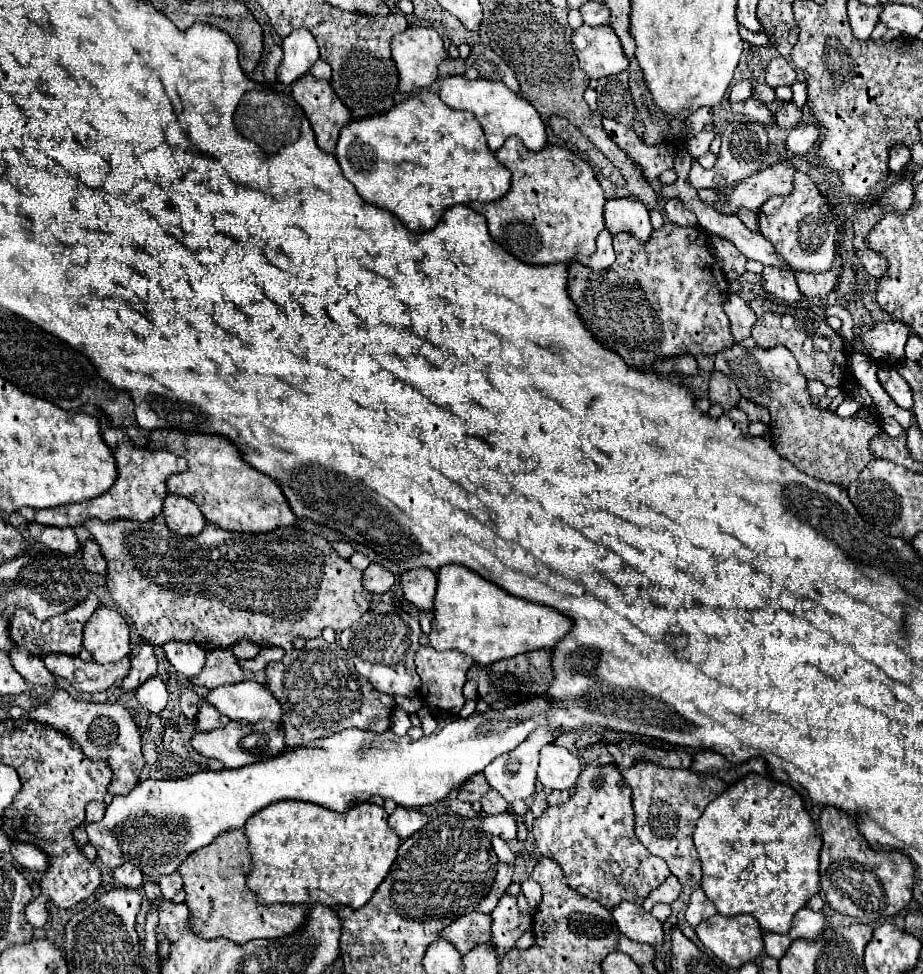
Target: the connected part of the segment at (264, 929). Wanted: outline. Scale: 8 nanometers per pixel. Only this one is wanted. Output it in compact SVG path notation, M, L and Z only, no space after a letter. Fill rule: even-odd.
M229 830L215 838L209 846L189 854L179 866L183 878L183 890L187 892L185 904L191 910L191 928L201 938L227 938L237 944L245 944L257 938L283 938L291 936L305 924L309 908L259 904L253 890L247 886L247 873L251 870L251 854L247 850L247 838L243 830Z

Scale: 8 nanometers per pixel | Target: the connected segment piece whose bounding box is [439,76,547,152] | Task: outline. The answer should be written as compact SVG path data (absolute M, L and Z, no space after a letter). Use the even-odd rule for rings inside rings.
M447 76L441 80L439 98L453 110L473 112L475 118L481 122L487 144L493 152L497 152L509 136L517 136L529 150L541 150L547 142L545 126L543 126L537 110L533 110L533 106L525 98L511 92L503 82L469 80L465 76Z

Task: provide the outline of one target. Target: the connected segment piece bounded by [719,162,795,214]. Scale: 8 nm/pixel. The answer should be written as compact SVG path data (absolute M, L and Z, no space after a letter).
M779 162L779 164L769 166L763 172L757 172L741 180L725 196L725 202L719 212L723 214L737 214L739 210L757 212L767 198L791 194L793 174L795 174L793 166L789 166L787 162Z

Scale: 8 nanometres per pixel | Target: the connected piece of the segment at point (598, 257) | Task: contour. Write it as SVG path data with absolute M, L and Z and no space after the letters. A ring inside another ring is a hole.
M603 230L599 236L597 236L597 250L593 256L579 256L577 262L579 264L585 264L594 270L606 270L615 262L615 252L613 252L613 246L611 246L611 234L609 230Z

